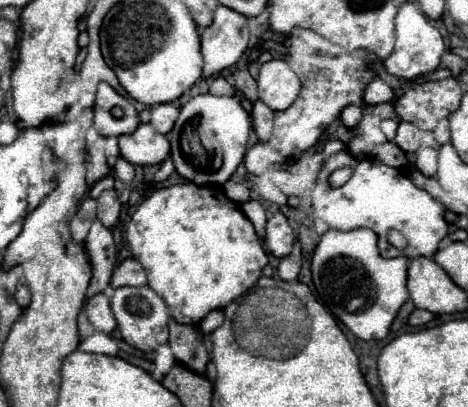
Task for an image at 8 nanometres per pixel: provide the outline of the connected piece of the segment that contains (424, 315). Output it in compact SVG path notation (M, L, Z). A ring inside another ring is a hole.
M414 309L414 311L412 311L412 315L408 317L408 323L410 323L410 325L414 325L414 327L420 327L420 325L426 325L430 319L432 319L432 313L430 313L430 311Z

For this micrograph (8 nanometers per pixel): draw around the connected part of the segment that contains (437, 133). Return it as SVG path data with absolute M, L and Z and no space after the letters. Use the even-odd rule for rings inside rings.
M440 119L440 123L434 129L434 137L440 145L450 143L450 129L448 129L448 119Z

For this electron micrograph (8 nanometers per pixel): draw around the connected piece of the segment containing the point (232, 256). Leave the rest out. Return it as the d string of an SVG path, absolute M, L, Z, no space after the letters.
M180 183L154 189L138 205L127 227L128 245L134 259L140 261L148 273L148 285L166 301L170 317L184 325L200 325L212 309L224 309L258 281L262 267L268 263L268 255L262 249L250 219L242 213L238 203L230 201L216 187Z

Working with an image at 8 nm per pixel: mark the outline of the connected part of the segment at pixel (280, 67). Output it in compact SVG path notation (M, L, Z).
M272 59L262 65L258 75L258 91L260 91L260 99L272 111L288 109L296 101L300 87L302 87L300 79L286 61Z

